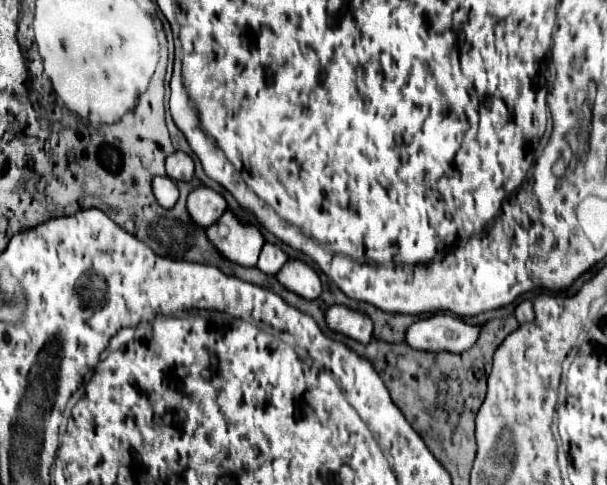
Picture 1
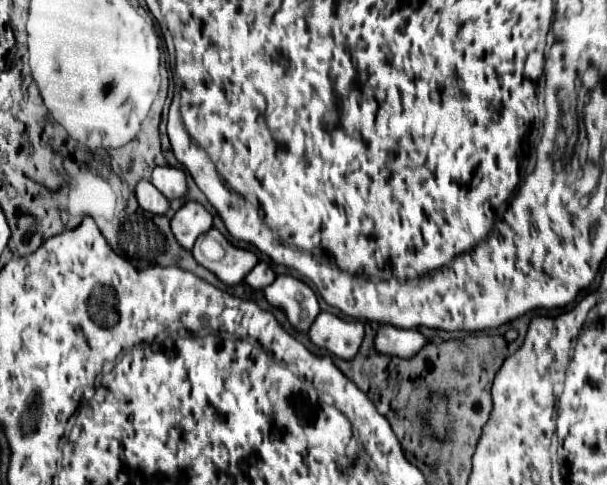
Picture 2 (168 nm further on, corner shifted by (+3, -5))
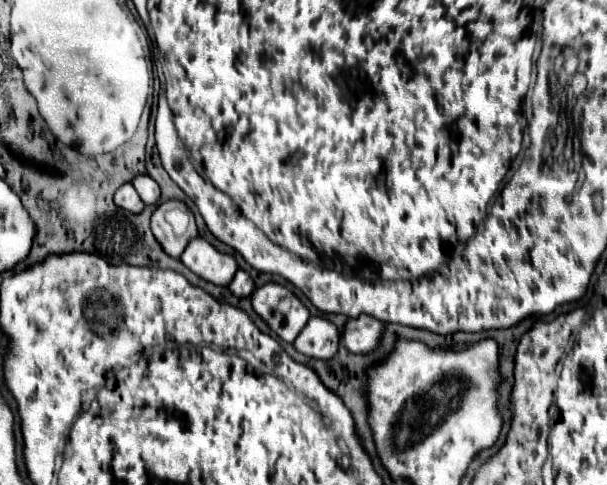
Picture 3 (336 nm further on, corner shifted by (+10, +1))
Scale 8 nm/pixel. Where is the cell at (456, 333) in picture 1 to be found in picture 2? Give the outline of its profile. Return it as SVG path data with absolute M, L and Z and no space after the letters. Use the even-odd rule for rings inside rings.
M379 324L373 346L379 354L397 356L397 358L411 358L425 346L425 336L417 330L399 330L391 324Z

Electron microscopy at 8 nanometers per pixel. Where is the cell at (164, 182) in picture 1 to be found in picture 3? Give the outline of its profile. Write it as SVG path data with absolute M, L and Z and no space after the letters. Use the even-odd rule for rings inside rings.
M128 182L128 184L124 184L124 186L120 186L118 188L118 192L114 194L114 202L120 206L120 208L124 208L124 210L128 210L128 212L132 212L132 214L136 214L136 212L142 212L146 206L144 206L144 202L140 200L140 196L136 196L136 192L134 192L136 188L132 188L132 184Z

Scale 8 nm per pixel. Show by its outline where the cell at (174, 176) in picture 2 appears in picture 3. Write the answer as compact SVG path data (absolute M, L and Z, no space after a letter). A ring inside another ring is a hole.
M148 174L134 176L132 184L134 184L138 196L144 200L144 204L156 204L160 200L160 186Z

